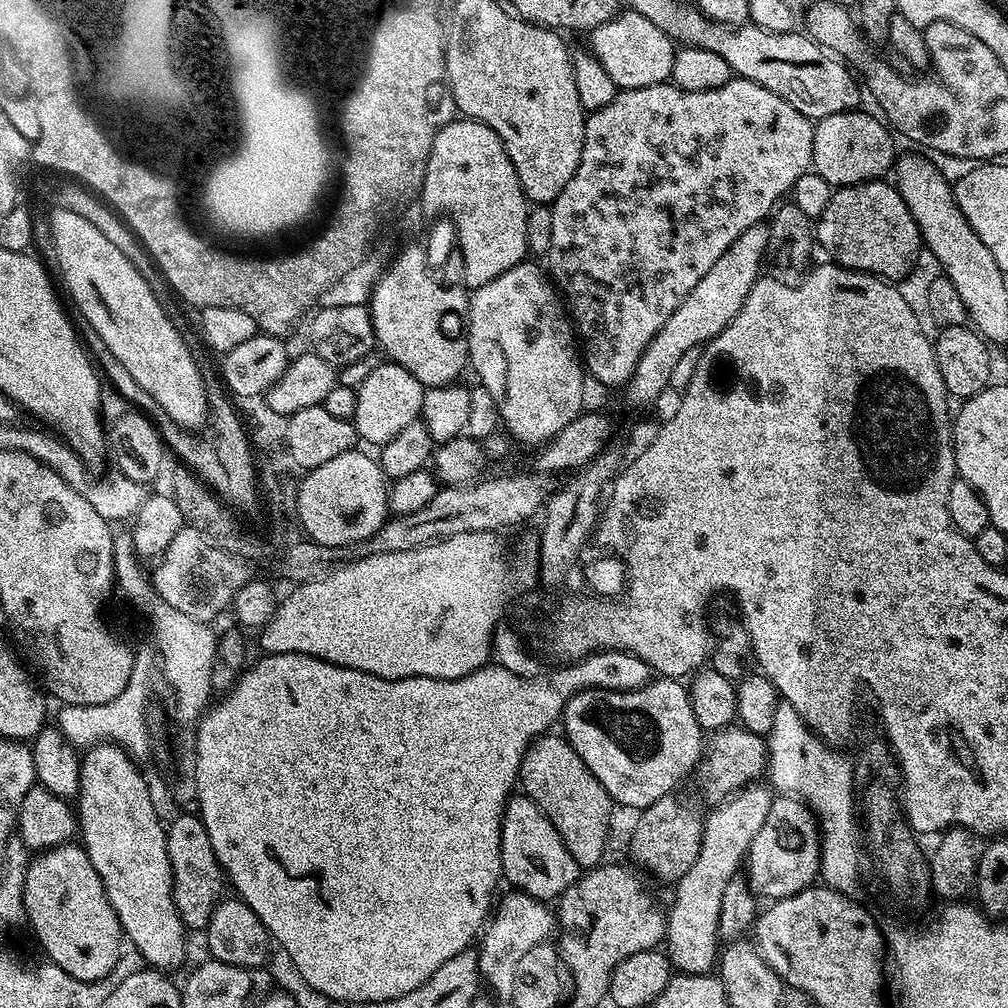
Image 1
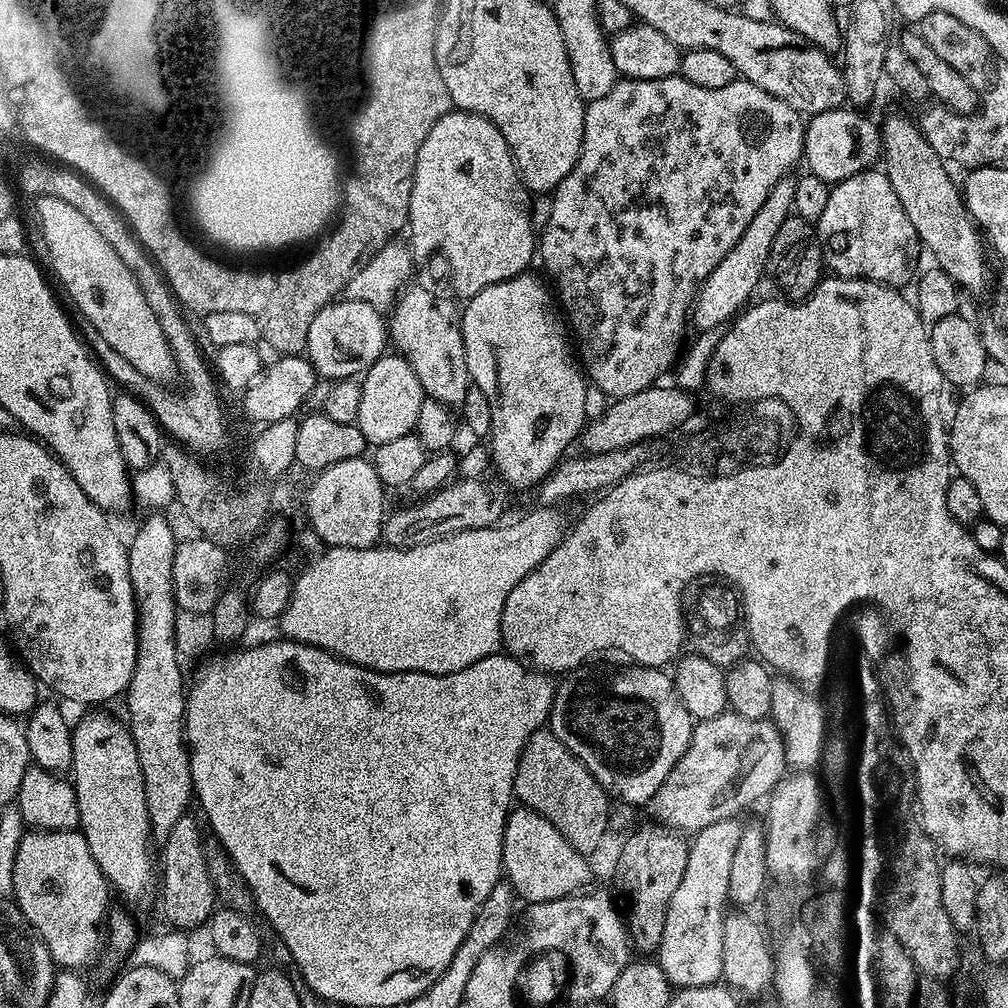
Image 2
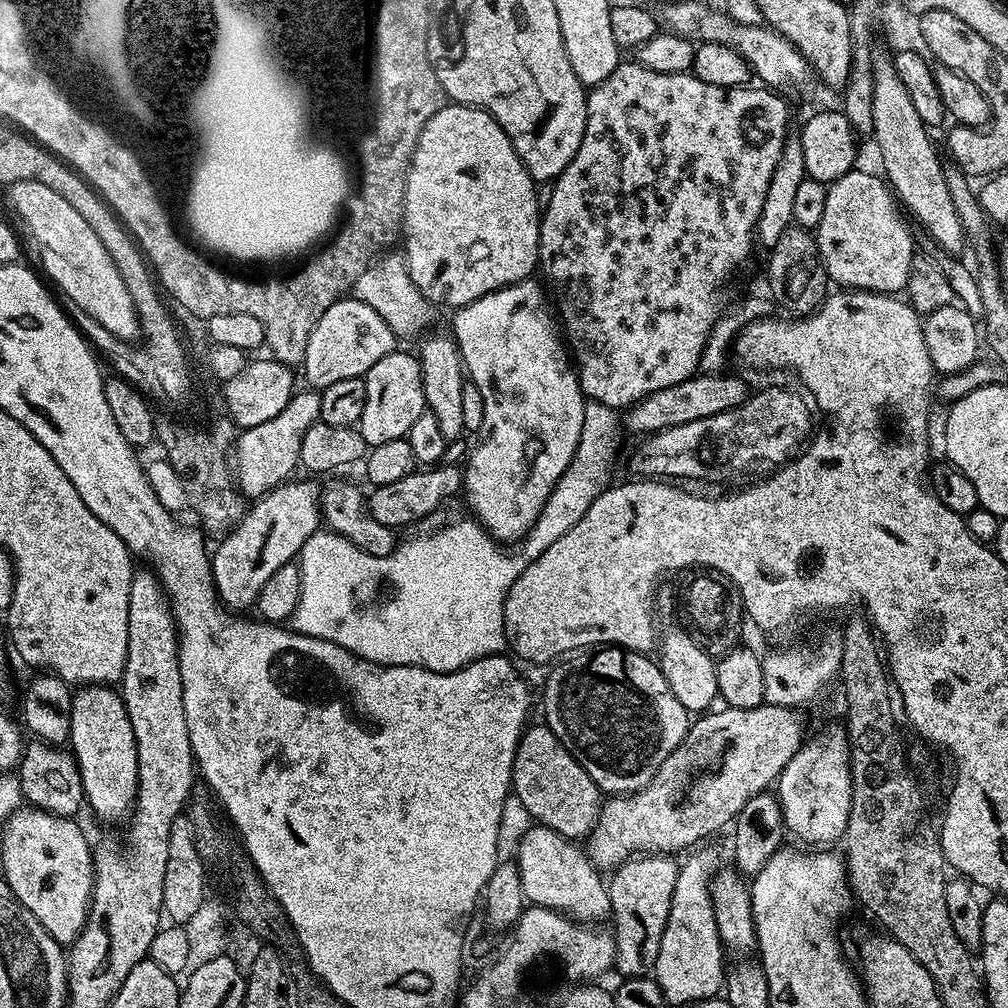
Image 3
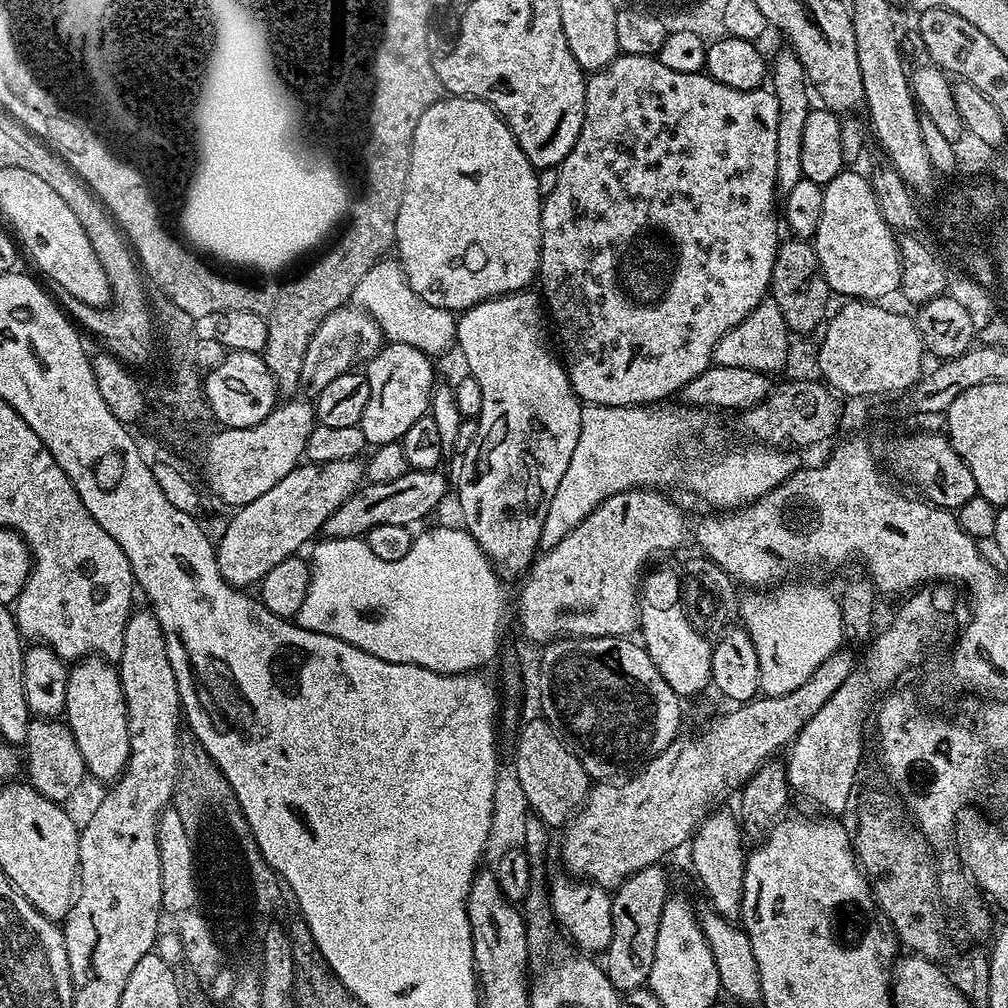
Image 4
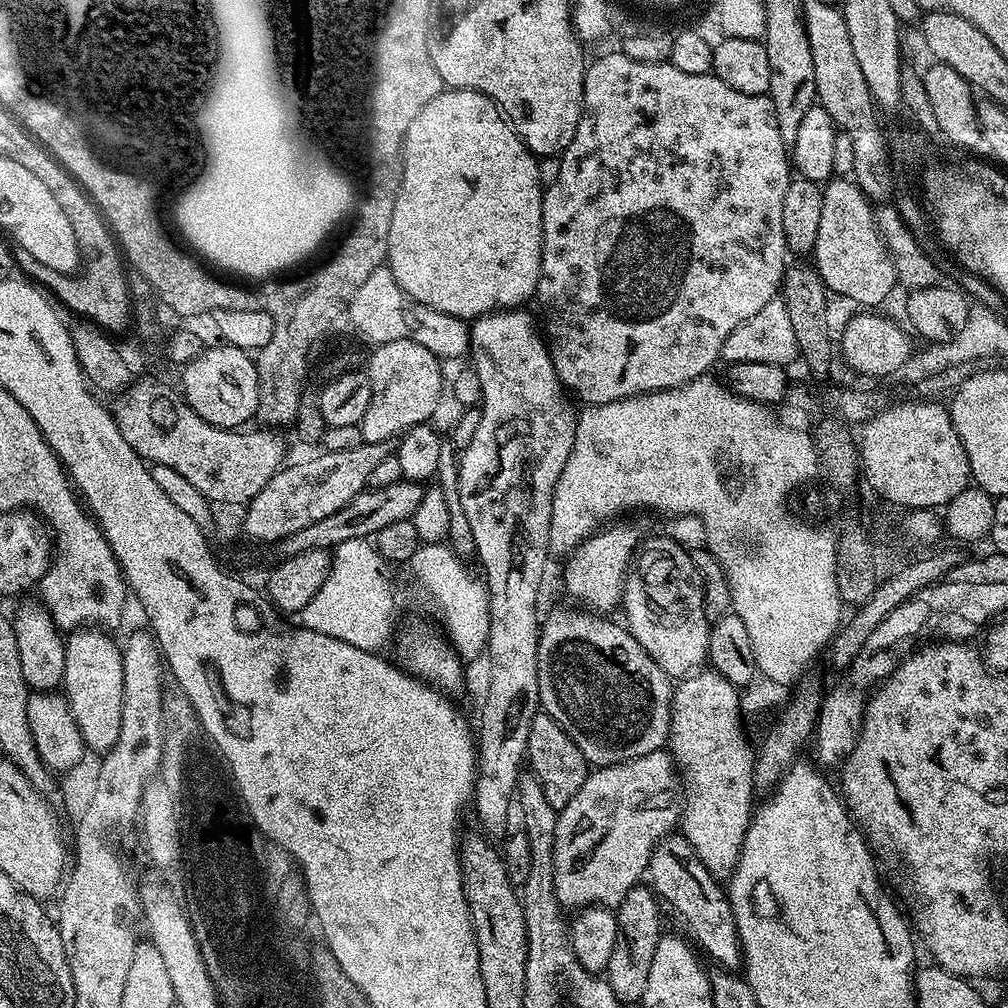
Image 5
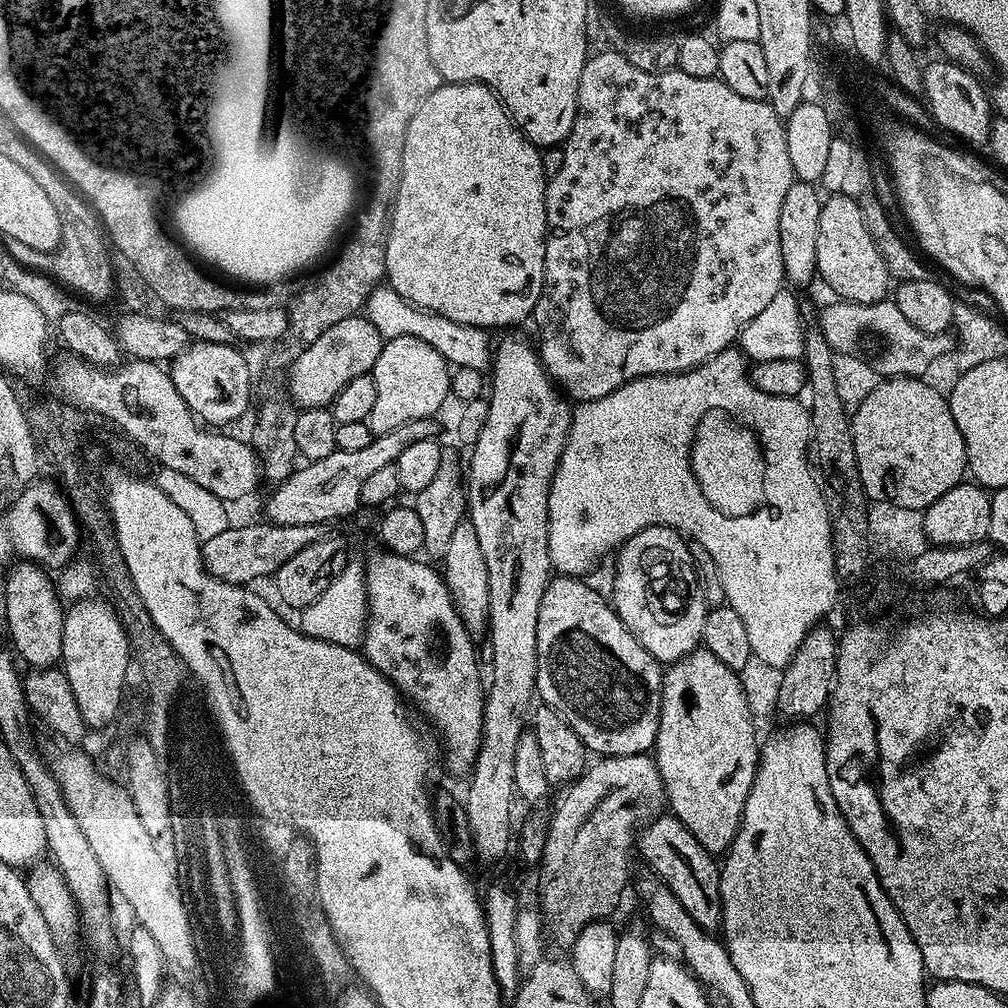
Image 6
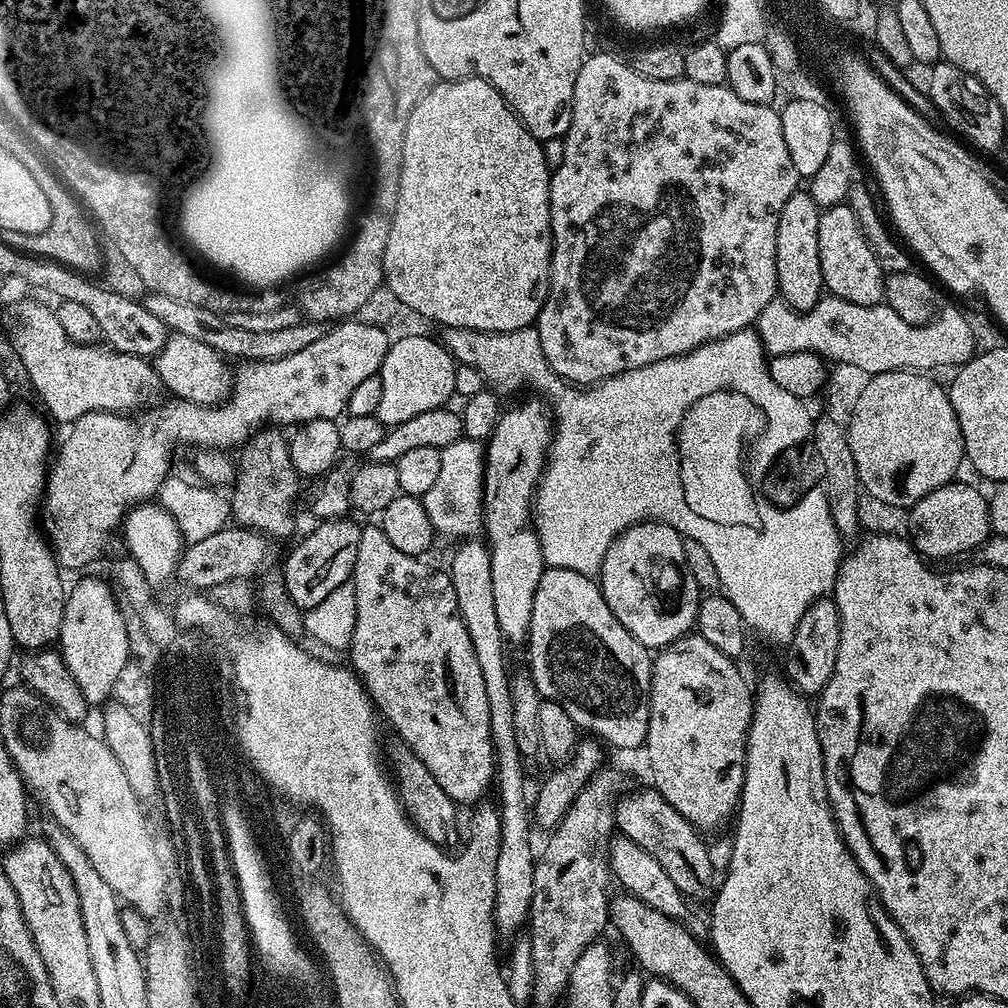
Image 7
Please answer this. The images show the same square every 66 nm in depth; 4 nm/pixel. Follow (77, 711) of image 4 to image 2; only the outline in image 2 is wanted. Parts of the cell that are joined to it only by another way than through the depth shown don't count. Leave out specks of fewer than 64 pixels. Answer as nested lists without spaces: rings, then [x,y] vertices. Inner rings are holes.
[[[92,710],[89,716],[75,721],[72,728],[72,767],[70,779],[76,786],[78,798],[78,814],[80,815],[79,831],[84,833],[90,846],[90,854],[94,854],[94,862],[102,870],[109,885],[124,900],[132,904],[140,904],[148,900],[158,888],[158,872],[152,869],[152,823],[148,813],[146,786],[142,778],[142,766],[138,762],[138,750],[132,733],[123,719],[115,720],[108,710]]]

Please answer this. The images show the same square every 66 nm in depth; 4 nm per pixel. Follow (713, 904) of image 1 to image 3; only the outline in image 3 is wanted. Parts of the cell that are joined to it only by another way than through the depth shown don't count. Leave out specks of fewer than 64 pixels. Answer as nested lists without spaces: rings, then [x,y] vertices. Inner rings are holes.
[[[708,846],[689,851],[688,861],[680,864],[678,882],[674,882],[674,898],[670,898],[669,917],[658,947],[654,979],[672,1006],[690,1006],[699,1000],[719,997],[724,987],[726,949],[720,943],[712,905],[712,877],[718,871],[718,863],[715,850],[704,847]]]

